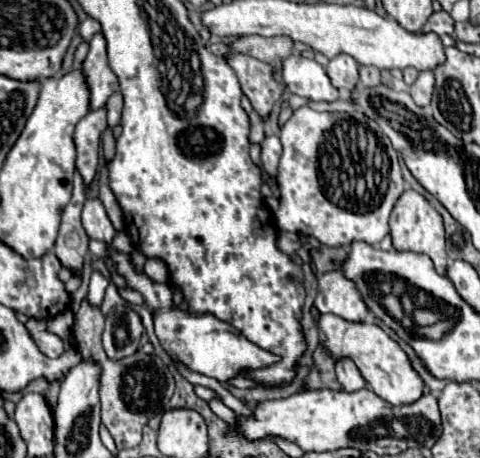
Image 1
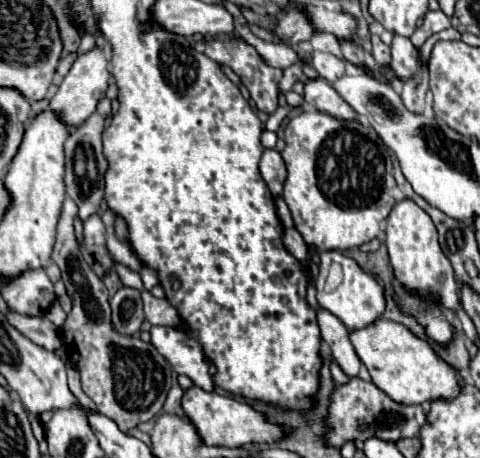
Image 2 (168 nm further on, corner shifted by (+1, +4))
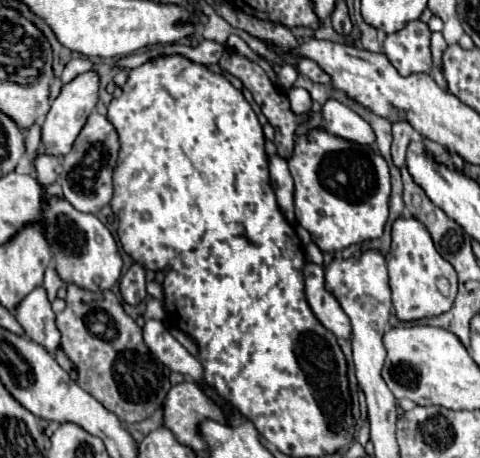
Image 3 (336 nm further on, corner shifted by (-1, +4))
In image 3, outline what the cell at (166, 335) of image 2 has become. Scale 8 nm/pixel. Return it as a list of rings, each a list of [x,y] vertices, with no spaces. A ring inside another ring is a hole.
[[[148,319],[148,323],[144,325],[144,343],[170,371],[178,371],[182,375],[188,375],[198,385],[204,383],[204,369],[202,369],[200,361],[194,359],[184,349],[184,345],[180,345],[170,335],[170,331],[162,325],[162,321]]]

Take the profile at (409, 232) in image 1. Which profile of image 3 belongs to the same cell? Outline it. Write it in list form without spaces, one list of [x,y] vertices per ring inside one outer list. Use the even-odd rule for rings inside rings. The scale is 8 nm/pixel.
[[[398,217],[392,225],[392,243],[388,253],[388,273],[394,313],[400,321],[414,321],[446,313],[456,297],[458,279],[454,267],[436,251],[430,231],[416,217]],[[446,277],[450,281],[450,293],[442,295],[436,289],[436,279]]]

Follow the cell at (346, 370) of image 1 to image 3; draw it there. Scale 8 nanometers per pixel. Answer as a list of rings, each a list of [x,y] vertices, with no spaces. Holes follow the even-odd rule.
[[[306,261],[304,265],[304,281],[306,281],[306,299],[310,309],[314,311],[316,319],[332,331],[338,339],[350,339],[350,319],[338,305],[338,301],[324,289],[324,269],[320,265],[314,265],[312,261]]]

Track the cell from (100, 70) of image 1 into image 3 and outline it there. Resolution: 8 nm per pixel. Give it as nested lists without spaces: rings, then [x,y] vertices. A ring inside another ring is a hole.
[[[94,69],[80,73],[78,77],[74,77],[70,83],[66,83],[62,87],[60,95],[52,101],[52,107],[42,123],[42,143],[44,143],[46,153],[66,155],[70,151],[70,147],[76,141],[78,133],[82,131],[88,115],[94,111],[94,107],[98,103],[98,89],[100,89],[100,75]]]

